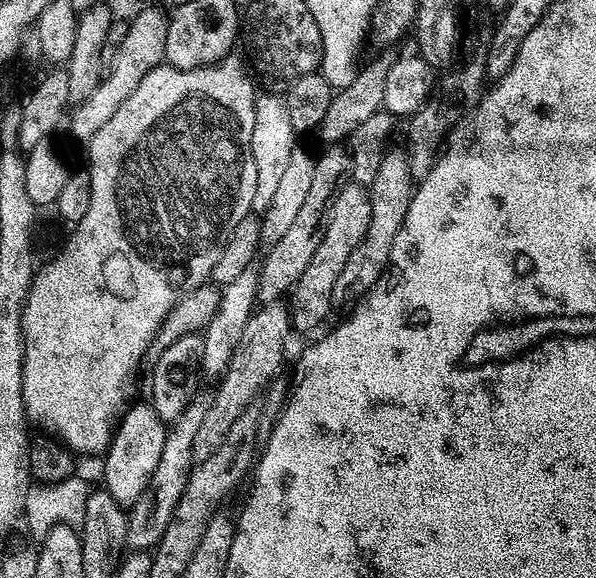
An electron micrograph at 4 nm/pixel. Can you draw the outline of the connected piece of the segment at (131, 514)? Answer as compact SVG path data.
M198 401L191 402L178 420L167 430L164 450L161 453L156 473L152 475L149 488L129 508L127 514L127 539L126 546L132 551L151 550L163 539L168 525L171 523L172 513L183 496L190 472L194 467L193 445L203 423L205 406Z

